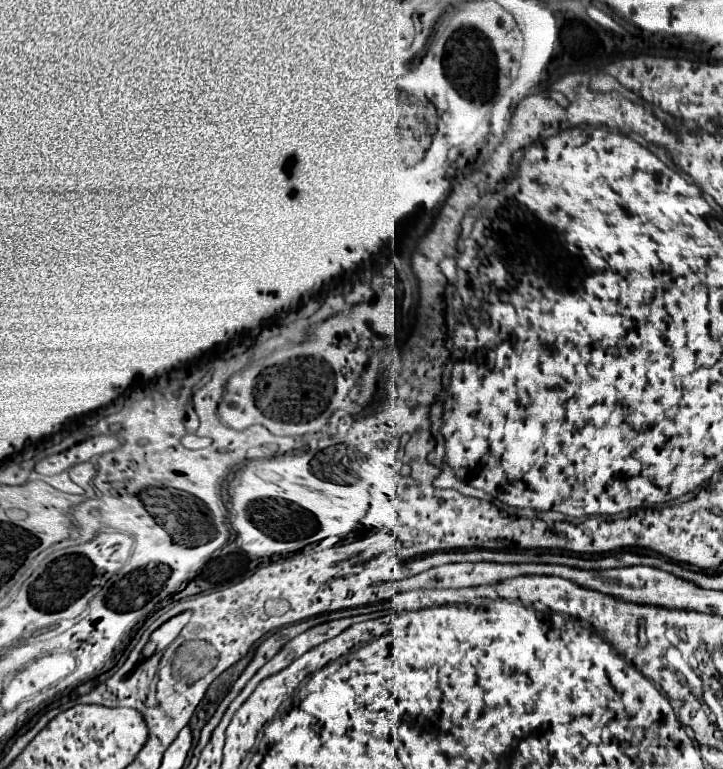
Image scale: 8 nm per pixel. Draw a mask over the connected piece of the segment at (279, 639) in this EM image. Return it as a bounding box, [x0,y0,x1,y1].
[221,614,335,708]

